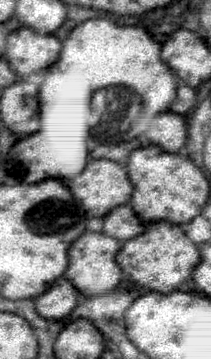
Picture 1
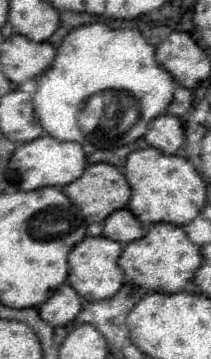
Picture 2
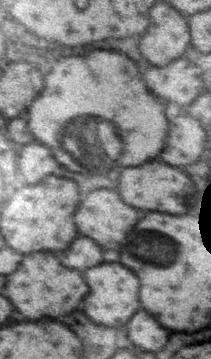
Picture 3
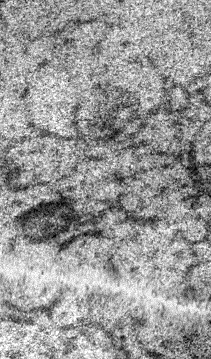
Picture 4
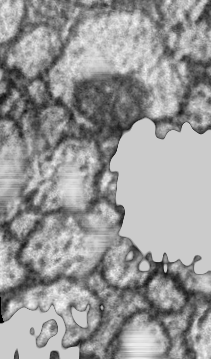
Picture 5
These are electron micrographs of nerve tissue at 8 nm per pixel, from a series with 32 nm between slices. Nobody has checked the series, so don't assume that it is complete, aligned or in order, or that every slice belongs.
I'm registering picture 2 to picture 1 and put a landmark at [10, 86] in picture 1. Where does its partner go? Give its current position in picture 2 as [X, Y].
[5, 94]

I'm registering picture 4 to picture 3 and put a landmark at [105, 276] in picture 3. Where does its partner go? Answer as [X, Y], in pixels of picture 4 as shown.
[93, 248]

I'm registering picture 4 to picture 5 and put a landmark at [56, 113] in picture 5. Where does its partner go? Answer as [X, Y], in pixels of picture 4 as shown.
[157, 121]

